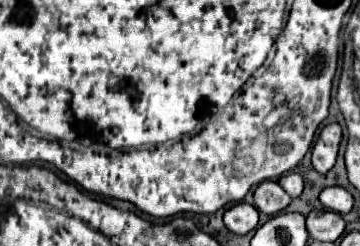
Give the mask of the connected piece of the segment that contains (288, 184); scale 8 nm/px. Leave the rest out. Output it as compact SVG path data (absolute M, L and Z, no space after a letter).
M290 172L290 174L282 176L278 182L280 182L280 186L282 186L282 188L292 196L292 198L296 198L296 196L300 196L300 194L302 194L304 180L302 180L302 176L300 176L300 174Z

